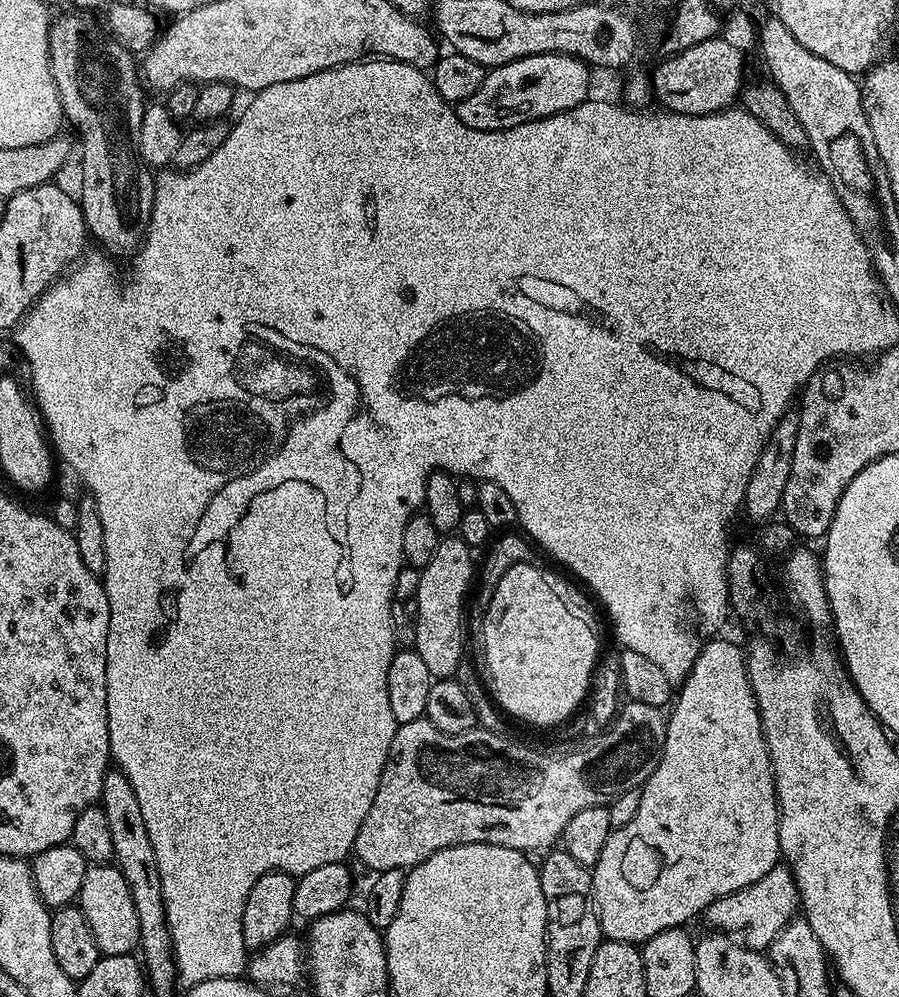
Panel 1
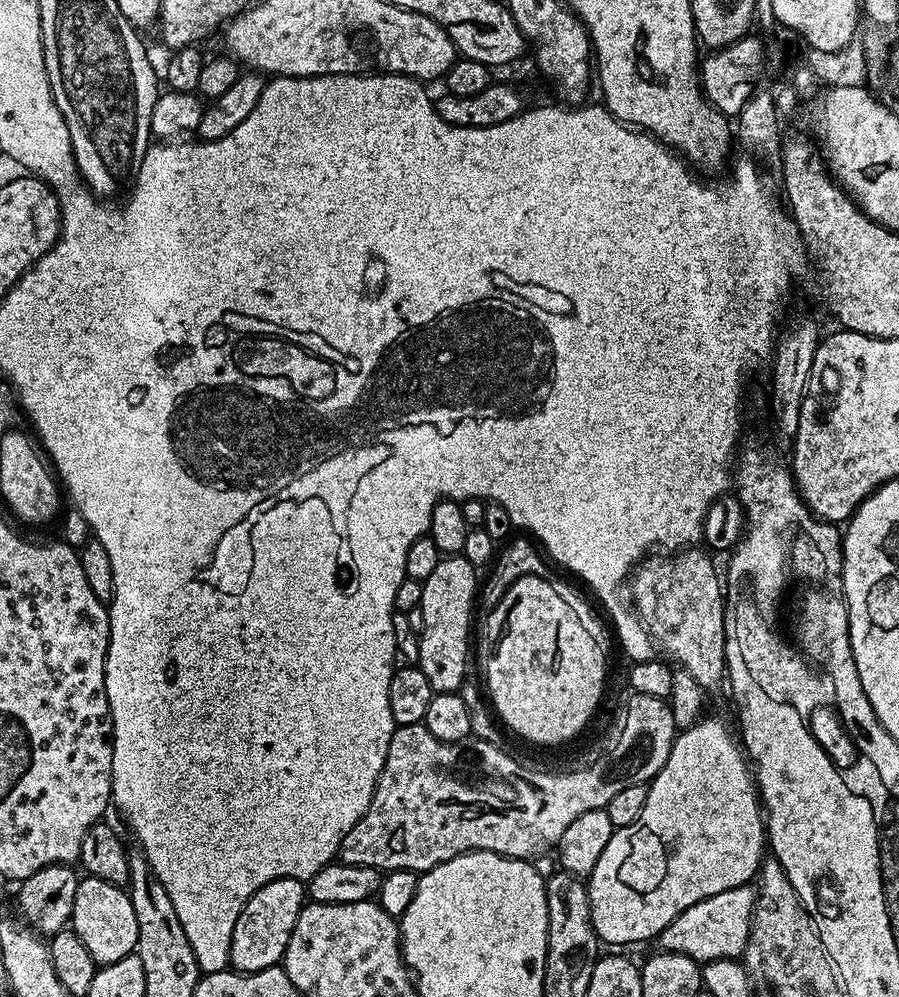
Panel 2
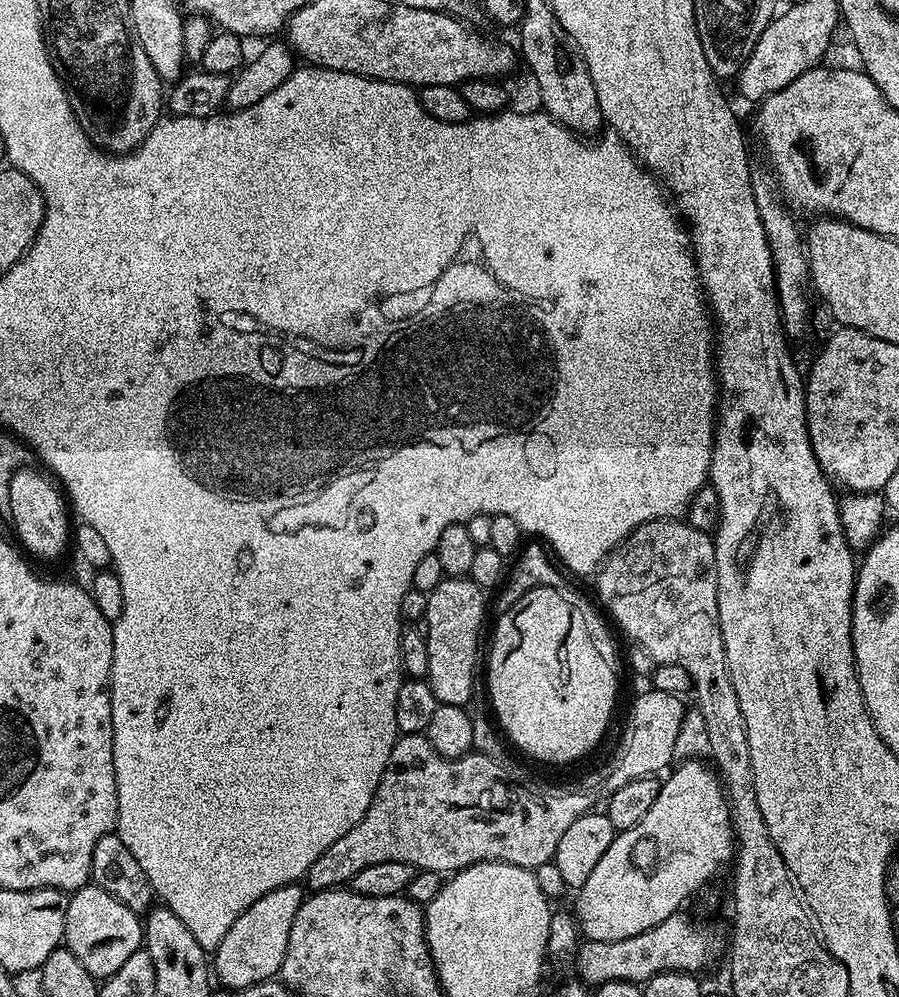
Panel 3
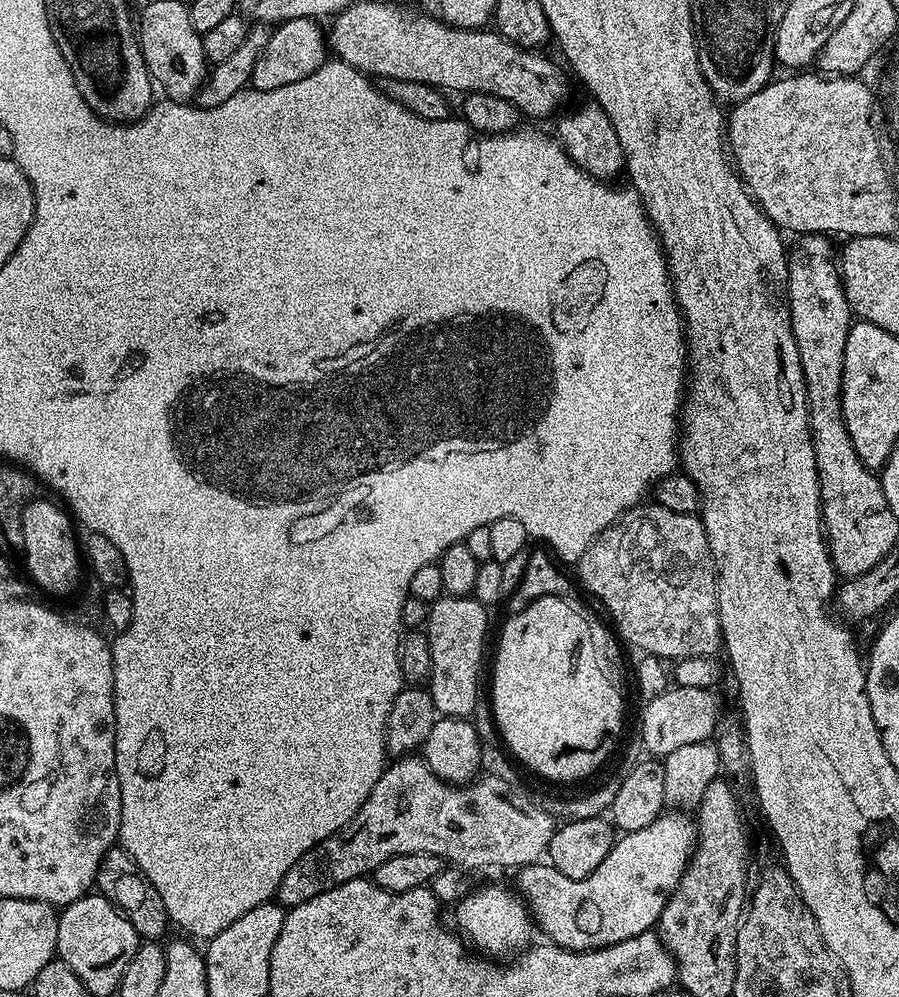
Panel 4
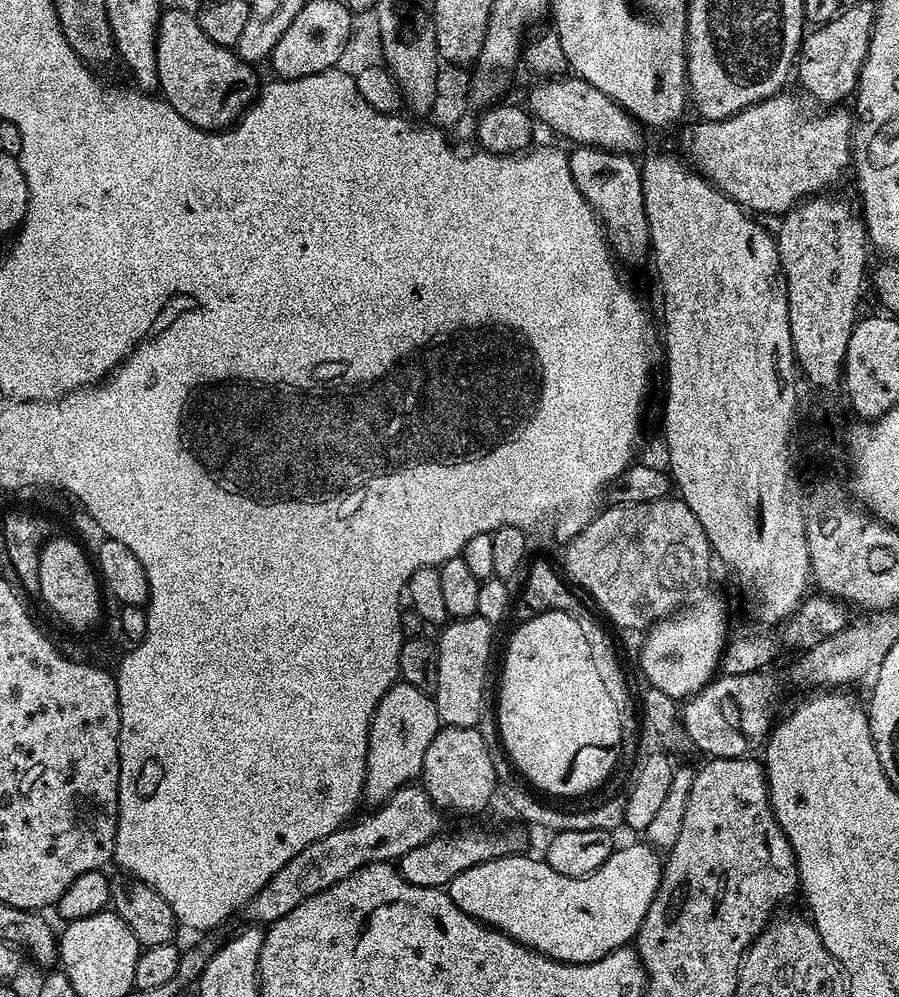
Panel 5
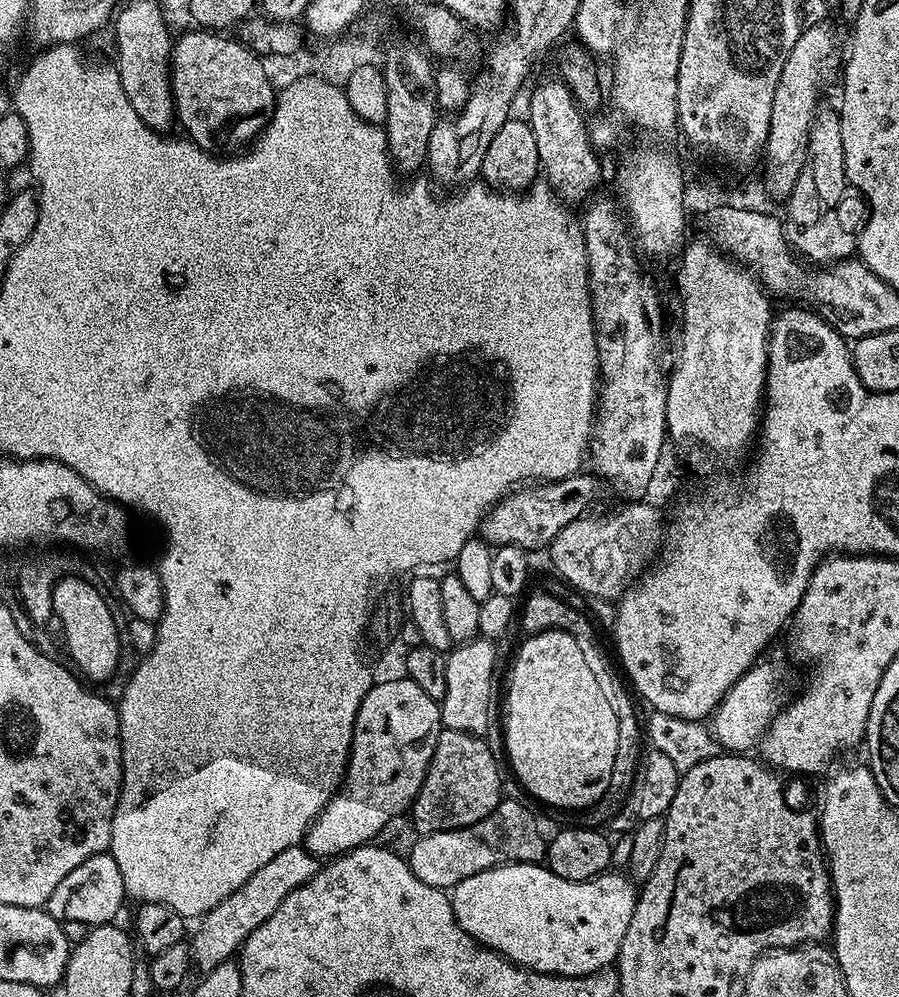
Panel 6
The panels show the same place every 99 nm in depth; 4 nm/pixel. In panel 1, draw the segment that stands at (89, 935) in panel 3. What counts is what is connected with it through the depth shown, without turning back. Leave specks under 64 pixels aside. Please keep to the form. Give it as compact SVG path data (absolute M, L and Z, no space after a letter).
M111 863L94 864L86 870L86 878L82 878L82 890L78 897L78 906L82 914L86 914L86 922L94 934L94 942L106 956L127 956L137 951L140 942L138 913L134 910L134 898L130 898L130 890L126 878L122 878L119 868Z

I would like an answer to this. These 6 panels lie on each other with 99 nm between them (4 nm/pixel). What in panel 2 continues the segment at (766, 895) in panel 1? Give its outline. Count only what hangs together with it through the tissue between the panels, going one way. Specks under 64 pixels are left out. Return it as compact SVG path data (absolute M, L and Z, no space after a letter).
M751 883L722 890L722 894L710 894L694 906L686 906L682 914L666 926L658 937L658 944L663 951L686 954L701 965L711 960L734 960L743 957L746 942L752 933L752 911L756 909L756 889Z

